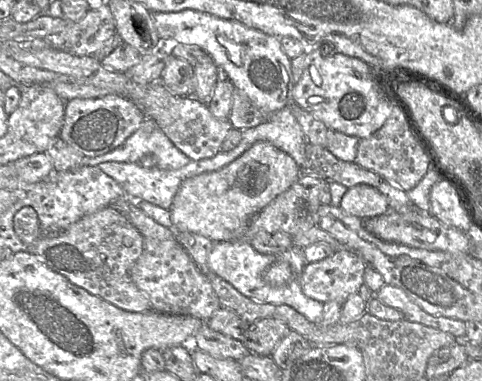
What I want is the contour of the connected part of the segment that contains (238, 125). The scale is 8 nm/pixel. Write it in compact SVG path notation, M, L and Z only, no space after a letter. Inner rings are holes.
M234 86L232 91L232 105L227 121L231 128L240 131L255 127L267 120L271 114L265 113L258 109L240 89Z

